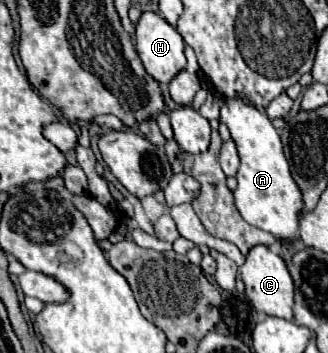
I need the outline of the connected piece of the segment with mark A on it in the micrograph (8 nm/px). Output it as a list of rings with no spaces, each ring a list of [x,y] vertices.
[[[241,96],[225,98],[221,106],[221,122],[229,128],[241,158],[241,166],[237,172],[239,186],[233,192],[237,210],[249,224],[267,230],[277,238],[293,242],[299,228],[299,212],[303,208],[303,200],[295,180],[291,178],[291,170],[283,156],[283,144],[277,130],[273,128],[267,114],[261,114]]]

